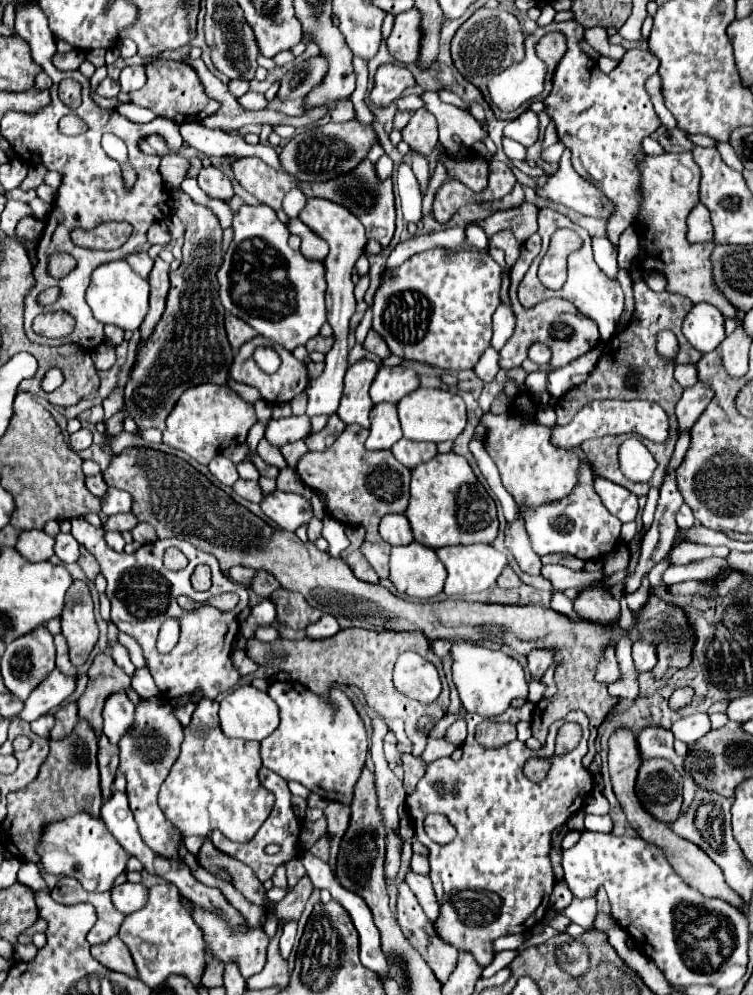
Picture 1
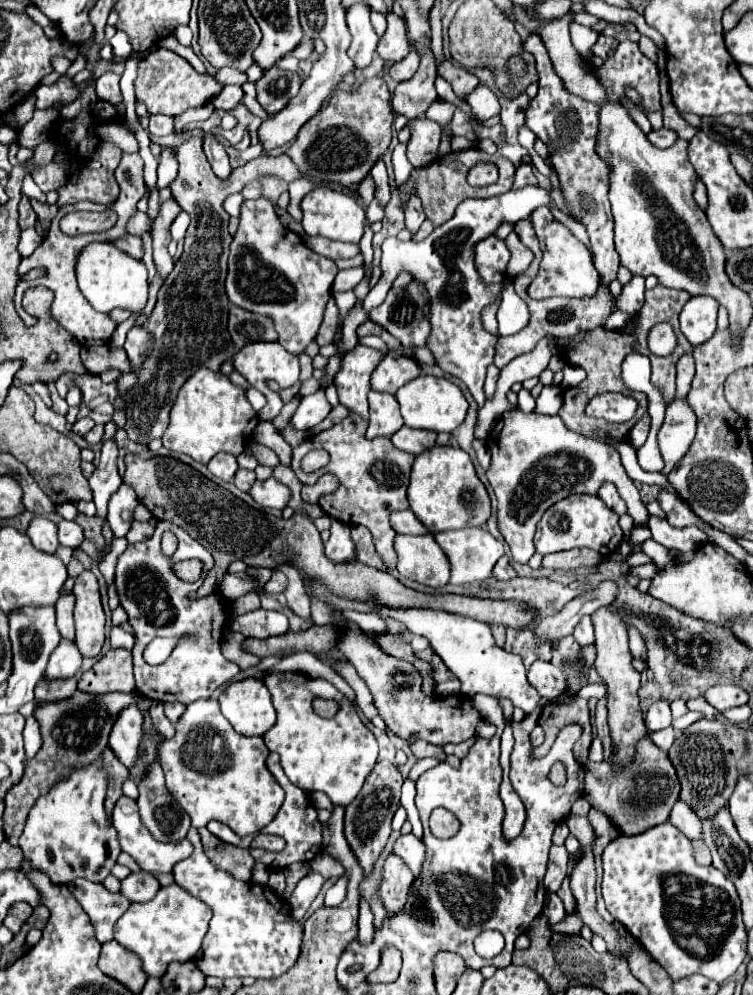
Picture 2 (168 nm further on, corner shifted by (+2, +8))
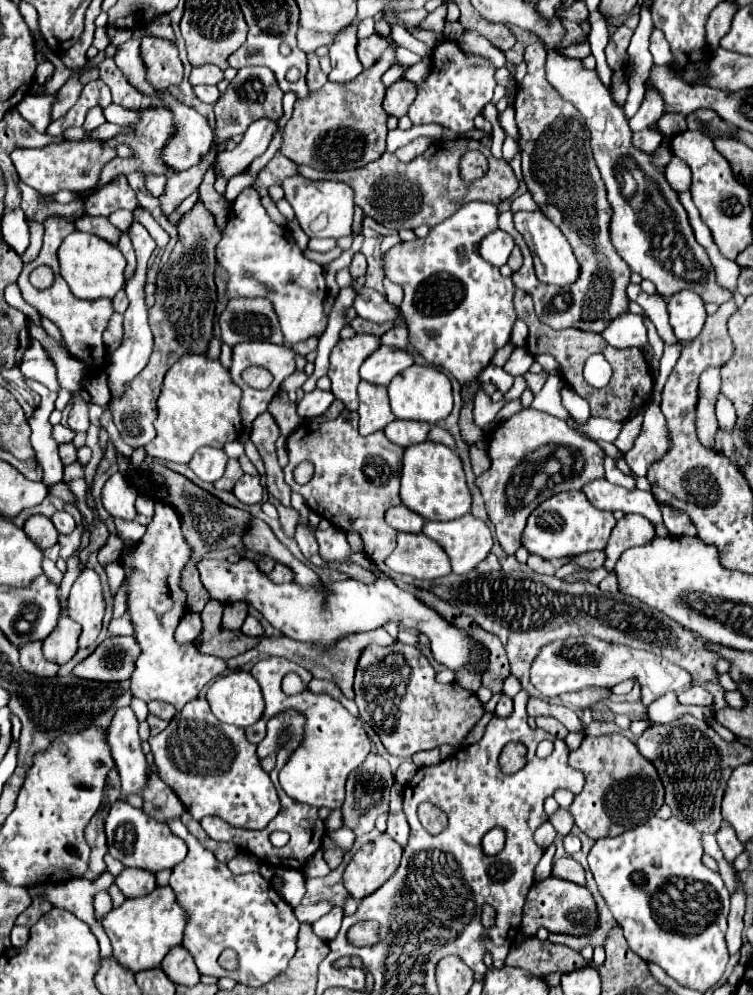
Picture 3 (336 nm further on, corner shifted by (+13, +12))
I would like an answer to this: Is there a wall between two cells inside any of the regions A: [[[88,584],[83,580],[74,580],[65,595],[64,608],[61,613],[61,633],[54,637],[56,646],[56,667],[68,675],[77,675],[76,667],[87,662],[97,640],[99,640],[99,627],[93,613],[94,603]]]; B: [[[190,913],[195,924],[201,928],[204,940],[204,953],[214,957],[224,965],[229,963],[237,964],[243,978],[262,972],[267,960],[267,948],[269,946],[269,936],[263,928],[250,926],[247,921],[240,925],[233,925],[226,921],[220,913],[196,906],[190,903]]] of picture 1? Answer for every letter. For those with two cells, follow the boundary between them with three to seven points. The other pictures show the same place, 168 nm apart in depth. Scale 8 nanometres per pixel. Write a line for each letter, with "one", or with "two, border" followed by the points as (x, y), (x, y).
A: two, border (61, 632), (68, 646), (69, 660), (75, 667)
B: one

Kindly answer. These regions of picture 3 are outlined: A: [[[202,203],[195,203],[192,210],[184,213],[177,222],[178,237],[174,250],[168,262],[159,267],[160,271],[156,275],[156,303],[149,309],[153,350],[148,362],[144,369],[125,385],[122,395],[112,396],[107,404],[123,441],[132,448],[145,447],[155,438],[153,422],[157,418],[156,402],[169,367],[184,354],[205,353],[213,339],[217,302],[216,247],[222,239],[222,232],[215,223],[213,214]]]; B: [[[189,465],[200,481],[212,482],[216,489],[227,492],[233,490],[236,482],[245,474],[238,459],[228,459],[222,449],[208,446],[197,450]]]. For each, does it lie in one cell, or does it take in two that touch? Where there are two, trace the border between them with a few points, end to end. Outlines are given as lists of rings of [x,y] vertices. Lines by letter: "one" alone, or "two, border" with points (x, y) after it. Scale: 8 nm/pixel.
A: one
B: two, border (228, 459), (222, 475), (213, 483)

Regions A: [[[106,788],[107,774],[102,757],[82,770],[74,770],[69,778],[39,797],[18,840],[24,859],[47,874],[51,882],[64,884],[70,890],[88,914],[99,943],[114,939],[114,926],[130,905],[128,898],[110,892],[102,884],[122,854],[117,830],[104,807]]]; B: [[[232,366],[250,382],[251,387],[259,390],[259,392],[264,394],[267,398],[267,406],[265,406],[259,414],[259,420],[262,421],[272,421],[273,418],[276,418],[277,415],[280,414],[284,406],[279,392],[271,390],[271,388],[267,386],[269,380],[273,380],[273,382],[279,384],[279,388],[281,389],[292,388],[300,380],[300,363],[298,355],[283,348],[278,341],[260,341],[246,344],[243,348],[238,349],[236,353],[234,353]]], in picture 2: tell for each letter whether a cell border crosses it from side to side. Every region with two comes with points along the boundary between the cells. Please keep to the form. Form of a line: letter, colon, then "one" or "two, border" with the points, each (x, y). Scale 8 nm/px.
A: two, border (101, 883), (91, 881), (85, 877), (77, 877), (73, 878), (66, 885)
B: one

